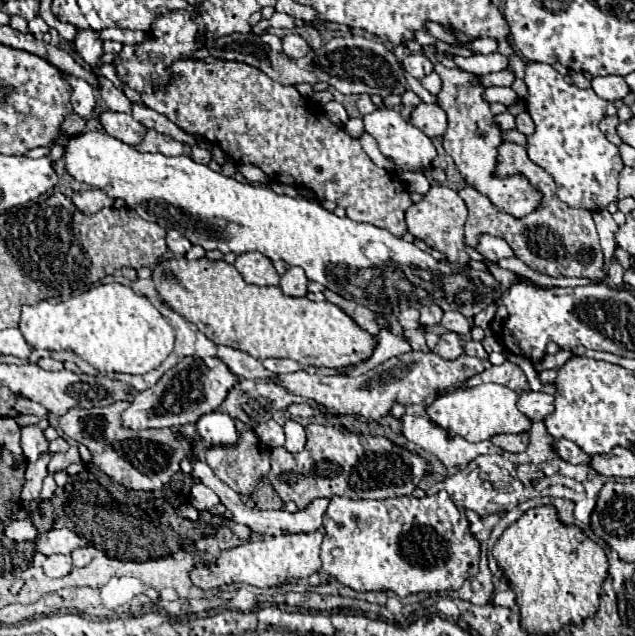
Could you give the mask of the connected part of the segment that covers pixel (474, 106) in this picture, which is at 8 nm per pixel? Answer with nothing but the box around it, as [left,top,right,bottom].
[434,64,542,218]

